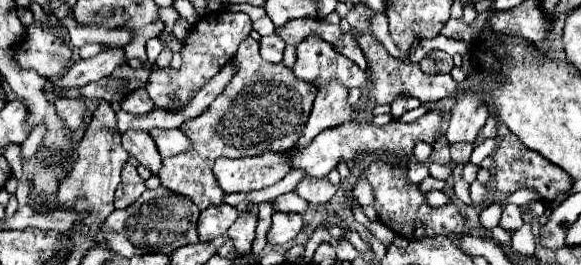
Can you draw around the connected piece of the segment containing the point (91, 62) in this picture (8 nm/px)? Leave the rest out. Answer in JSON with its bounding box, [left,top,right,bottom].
[53,46,125,90]

